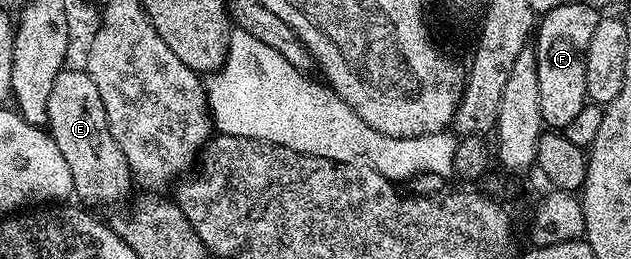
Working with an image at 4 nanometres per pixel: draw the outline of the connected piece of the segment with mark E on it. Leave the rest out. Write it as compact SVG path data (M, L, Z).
M67 66L57 74L53 91L49 93L46 127L69 165L69 174L73 174L74 195L80 196L84 205L119 204L132 195L129 162L125 162L121 146L117 146L113 134L109 134L109 118L105 118L101 94L91 75L82 67Z

